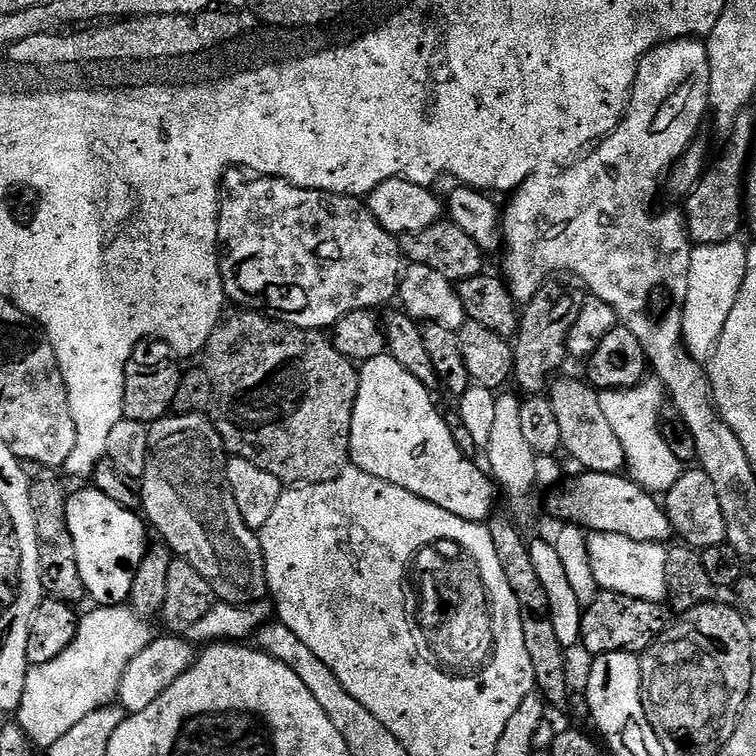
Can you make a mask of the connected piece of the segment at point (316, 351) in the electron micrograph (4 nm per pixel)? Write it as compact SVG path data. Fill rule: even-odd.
M232 310L221 319L220 325L210 334L208 344L202 353L202 366L208 371L208 376L214 382L216 398L210 412L210 419L215 424L218 434L224 439L225 449L233 457L254 462L262 470L274 474L288 486L303 486L306 484L325 484L336 479L350 464L350 426L354 418L354 402L358 398L358 382L360 374L357 365L344 357L334 346L333 337L318 328L299 328L293 324L284 324L251 310Z

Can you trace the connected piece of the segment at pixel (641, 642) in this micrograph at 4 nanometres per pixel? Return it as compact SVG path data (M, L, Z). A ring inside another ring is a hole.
M601 591L592 604L583 609L580 617L580 644L595 658L611 652L639 654L649 648L653 640L670 623L670 612L663 603L629 598L626 594Z

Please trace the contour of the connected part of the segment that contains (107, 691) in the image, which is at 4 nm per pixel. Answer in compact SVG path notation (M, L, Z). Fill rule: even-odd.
M130 606L93 607L93 612L80 616L78 634L54 662L38 664L28 669L26 690L14 716L18 725L37 749L47 750L73 726L78 726L86 714L105 708L120 695L122 674L126 666L146 650L154 638L147 619L139 616Z

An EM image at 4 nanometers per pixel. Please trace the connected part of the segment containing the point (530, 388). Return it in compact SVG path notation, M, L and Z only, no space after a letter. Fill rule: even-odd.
M560 274L545 280L544 285L534 294L534 298L527 301L525 308L528 309L523 309L520 326L512 344L512 374L514 384L521 388L521 393L543 393L553 377L559 373L556 371L563 366L564 359L569 359L567 334L578 319L585 297L586 289L577 277Z

